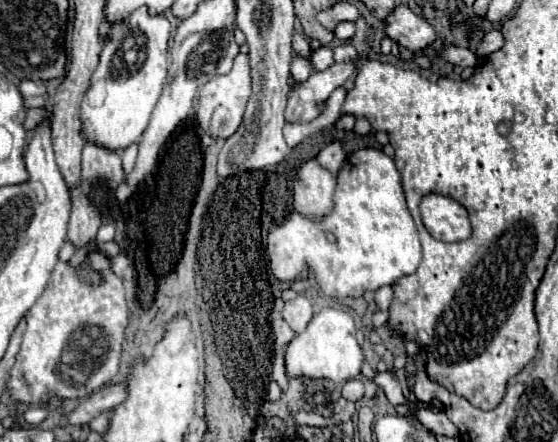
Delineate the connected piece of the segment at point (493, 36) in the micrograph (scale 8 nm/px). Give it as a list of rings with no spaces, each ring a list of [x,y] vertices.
[[[491,29],[491,31],[487,31],[487,33],[483,35],[483,39],[477,43],[475,53],[485,57],[485,55],[489,55],[489,53],[493,53],[493,51],[501,49],[501,47],[503,47],[503,35],[501,35],[501,31]]]

